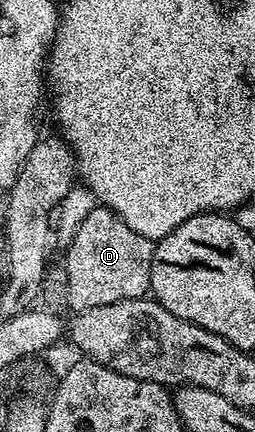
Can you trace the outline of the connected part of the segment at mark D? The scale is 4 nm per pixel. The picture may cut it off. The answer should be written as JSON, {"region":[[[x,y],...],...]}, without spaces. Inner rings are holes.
{"region":[[[97,207],[82,219],[78,231],[67,242],[68,254],[62,261],[68,284],[68,308],[81,311],[86,308],[117,303],[144,297],[152,288],[153,238],[138,235],[132,227],[126,227],[123,219],[113,209]]]}

